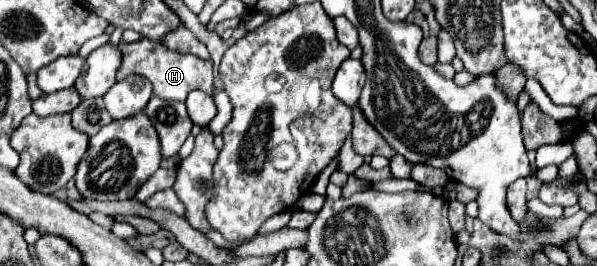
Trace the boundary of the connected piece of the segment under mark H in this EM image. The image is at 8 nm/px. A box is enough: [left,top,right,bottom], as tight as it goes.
[118,39,214,101]

